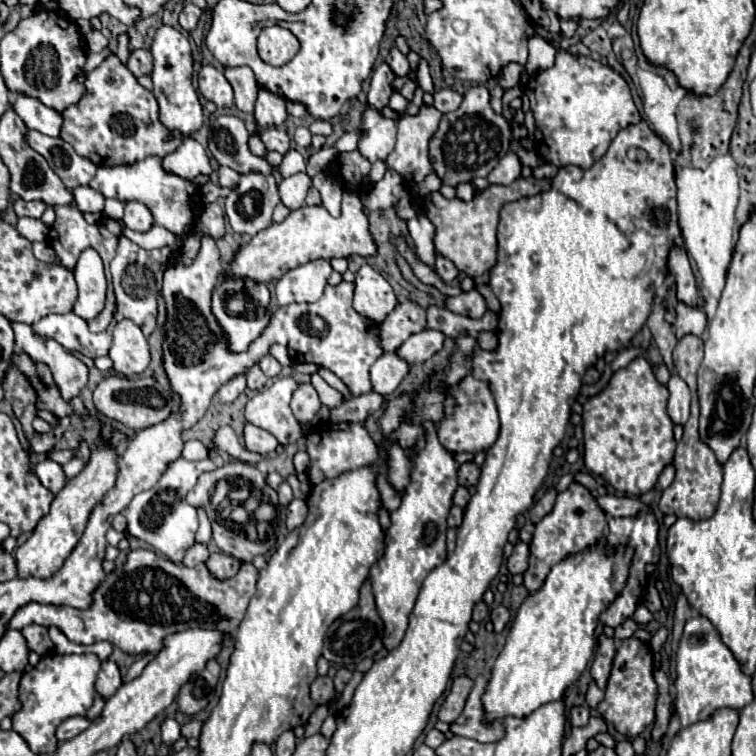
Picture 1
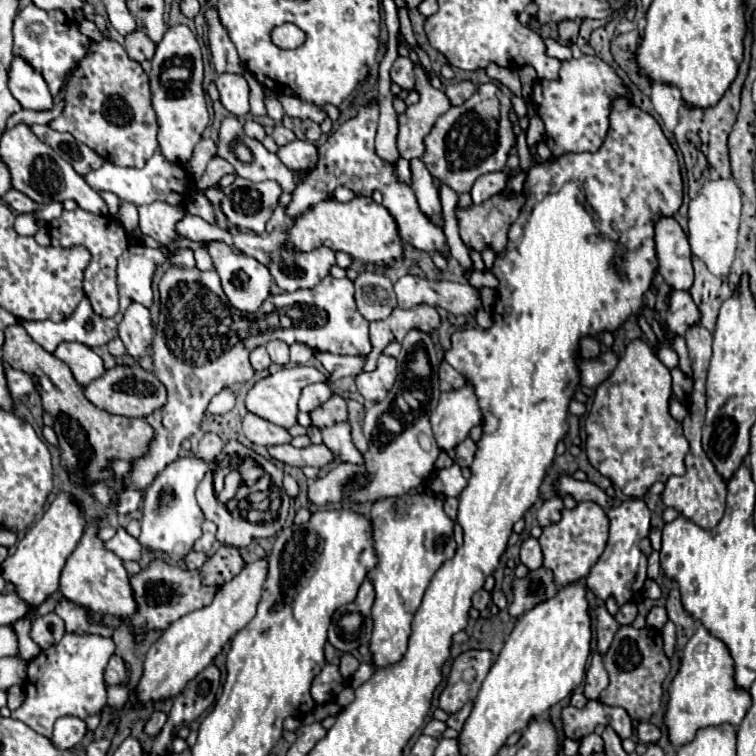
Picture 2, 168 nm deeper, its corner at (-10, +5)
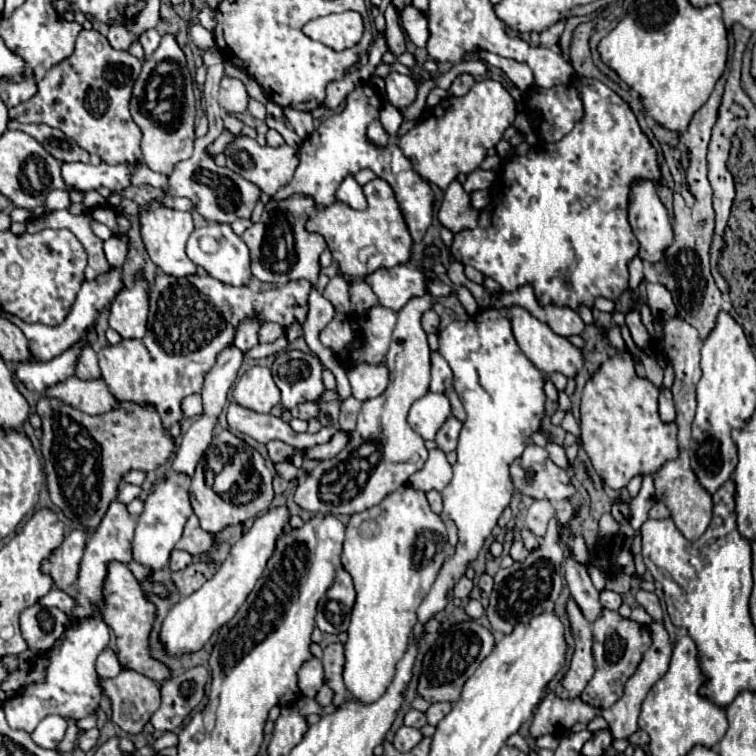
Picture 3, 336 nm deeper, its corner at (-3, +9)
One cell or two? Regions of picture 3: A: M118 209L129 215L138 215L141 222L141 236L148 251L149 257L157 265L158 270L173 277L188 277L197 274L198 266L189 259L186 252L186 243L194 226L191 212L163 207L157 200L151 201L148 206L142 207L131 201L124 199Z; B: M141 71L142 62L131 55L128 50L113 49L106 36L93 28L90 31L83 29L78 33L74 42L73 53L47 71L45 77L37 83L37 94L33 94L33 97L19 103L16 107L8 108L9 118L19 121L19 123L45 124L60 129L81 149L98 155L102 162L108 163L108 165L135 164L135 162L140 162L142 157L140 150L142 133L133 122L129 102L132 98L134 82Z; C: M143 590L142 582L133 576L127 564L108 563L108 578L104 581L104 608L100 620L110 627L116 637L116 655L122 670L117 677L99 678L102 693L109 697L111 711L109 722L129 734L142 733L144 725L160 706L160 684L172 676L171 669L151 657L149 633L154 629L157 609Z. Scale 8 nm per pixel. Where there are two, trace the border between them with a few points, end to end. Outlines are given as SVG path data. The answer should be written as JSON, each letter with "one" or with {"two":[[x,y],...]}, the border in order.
{"A":"one","B":"one","C":{"two":[[122,668],[131,668],[141,672],[159,684]]}}

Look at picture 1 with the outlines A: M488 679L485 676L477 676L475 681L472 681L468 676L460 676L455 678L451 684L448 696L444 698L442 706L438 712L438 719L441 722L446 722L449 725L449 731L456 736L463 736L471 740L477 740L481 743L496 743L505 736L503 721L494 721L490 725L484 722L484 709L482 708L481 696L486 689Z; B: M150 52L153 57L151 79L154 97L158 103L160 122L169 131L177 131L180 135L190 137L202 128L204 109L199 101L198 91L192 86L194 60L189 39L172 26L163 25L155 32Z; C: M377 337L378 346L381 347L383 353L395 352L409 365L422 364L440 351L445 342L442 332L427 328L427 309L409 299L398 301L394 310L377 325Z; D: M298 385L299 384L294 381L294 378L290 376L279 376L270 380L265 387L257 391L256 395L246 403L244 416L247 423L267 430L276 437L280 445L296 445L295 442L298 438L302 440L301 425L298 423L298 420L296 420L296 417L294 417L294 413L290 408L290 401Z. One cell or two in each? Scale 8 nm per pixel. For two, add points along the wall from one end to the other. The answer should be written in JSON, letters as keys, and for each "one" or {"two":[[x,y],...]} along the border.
{"A":{"two":[[474,681],[461,711],[448,724]]},"B":"one","C":{"two":[[426,328],[412,333],[395,351]]},"D":"one"}

